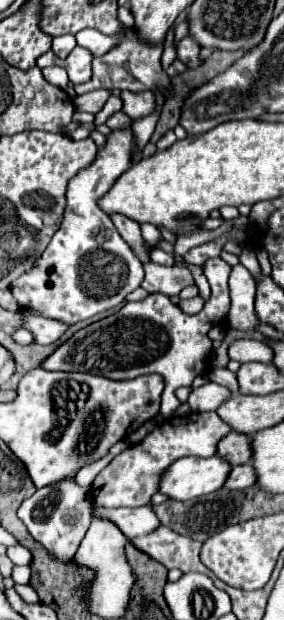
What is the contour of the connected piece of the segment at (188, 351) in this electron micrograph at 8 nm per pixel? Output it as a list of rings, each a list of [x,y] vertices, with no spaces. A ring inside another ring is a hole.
[[[211,258],[203,265],[203,272],[210,284],[211,298],[199,314],[185,314],[165,294],[149,294],[145,300],[127,302],[117,314],[75,332],[43,362],[43,368],[85,372],[111,380],[133,380],[141,374],[159,374],[165,382],[159,413],[165,420],[171,418],[181,406],[175,390],[191,386],[195,376],[207,374],[211,358],[211,340],[207,334],[229,312],[227,278],[231,266],[221,258]]]

